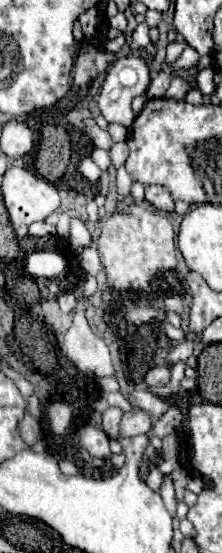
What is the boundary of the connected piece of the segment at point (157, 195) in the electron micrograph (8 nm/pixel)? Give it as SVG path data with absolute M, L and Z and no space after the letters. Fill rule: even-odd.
M158 184L146 188L146 200L150 204L154 204L156 208L160 208L160 210L166 210L166 212L172 212L174 210L174 200L172 200L170 192L166 188L158 186Z

